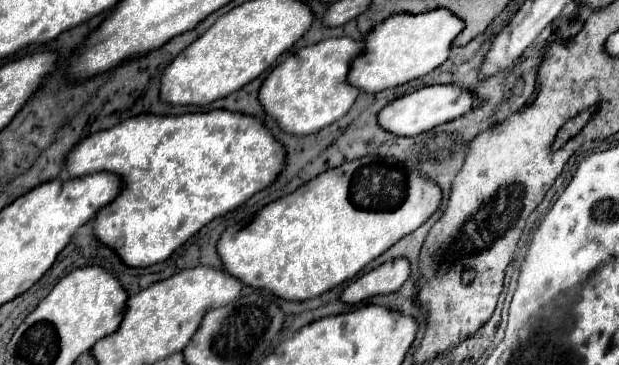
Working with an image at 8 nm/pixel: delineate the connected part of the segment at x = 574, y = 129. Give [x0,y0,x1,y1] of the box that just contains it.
[553,109,591,149]

